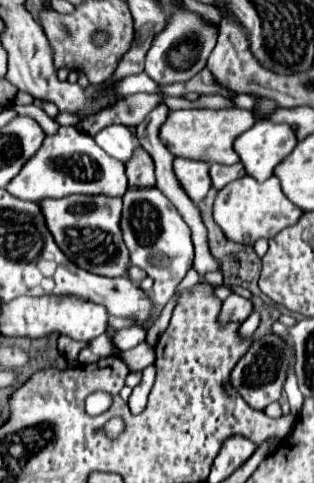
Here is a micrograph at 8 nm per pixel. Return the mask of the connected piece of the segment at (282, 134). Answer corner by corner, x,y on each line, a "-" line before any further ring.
258,120
248,132
236,138
234,150
240,156
246,172
258,182
268,180
274,168
294,150
294,130
288,124

